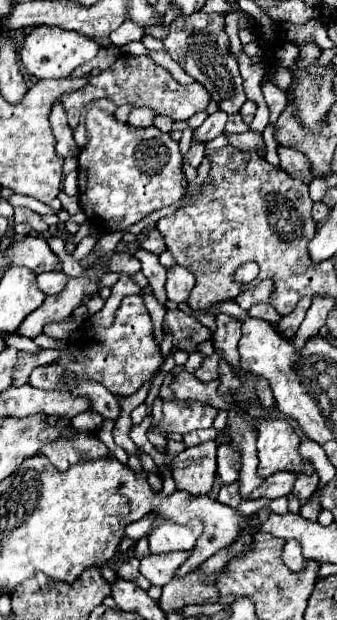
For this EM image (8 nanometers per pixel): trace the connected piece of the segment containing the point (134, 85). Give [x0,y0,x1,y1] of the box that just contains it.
[60,54,210,130]

